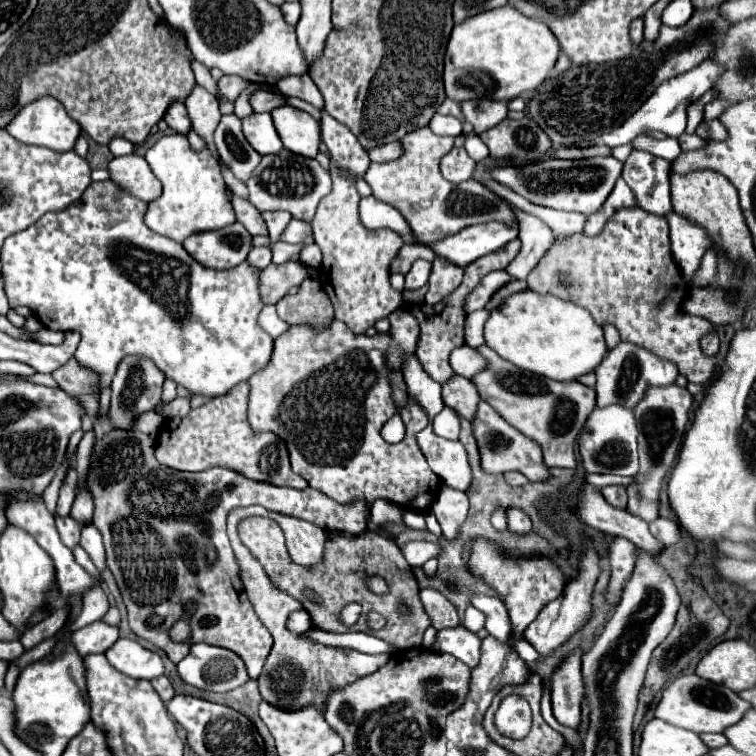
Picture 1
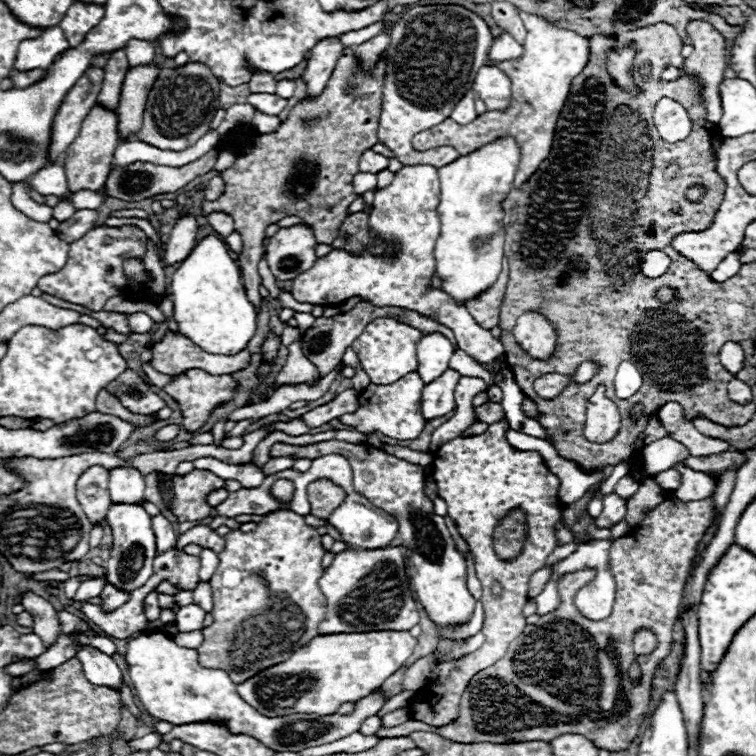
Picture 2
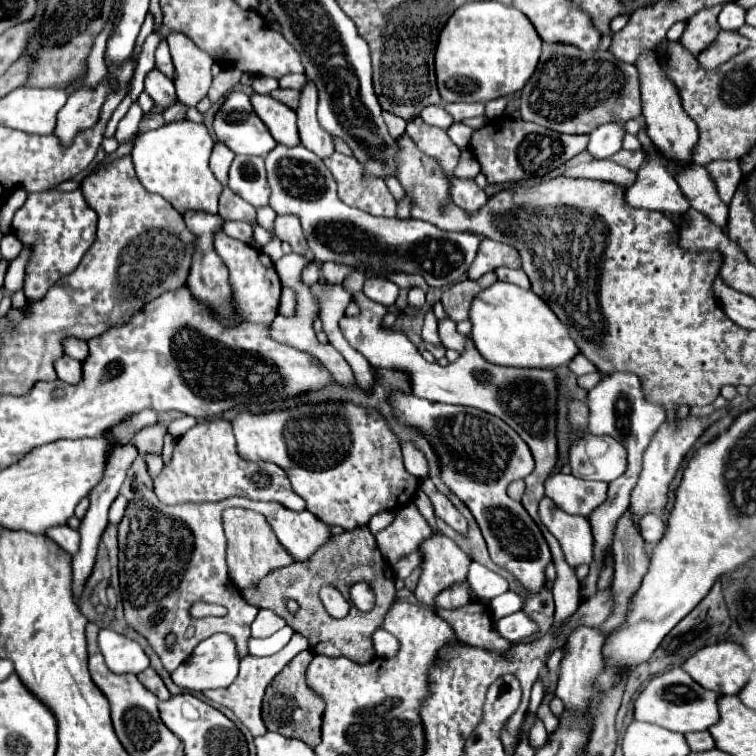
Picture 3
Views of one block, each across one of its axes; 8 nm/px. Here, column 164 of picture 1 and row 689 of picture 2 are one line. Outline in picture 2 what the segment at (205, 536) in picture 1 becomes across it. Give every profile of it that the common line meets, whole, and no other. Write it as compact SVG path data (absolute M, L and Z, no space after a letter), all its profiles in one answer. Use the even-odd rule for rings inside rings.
M668 494L668 496L672 496L672 498L666 498L662 504L658 504L654 510L650 510L650 512L648 512L648 516L646 516L646 518L644 518L644 522L640 524L640 528L636 528L636 530L634 530L632 534L628 534L628 536L618 538L618 540L616 540L616 544L612 544L612 546L610 546L610 550L608 550L612 576L614 576L614 580L616 580L616 600L614 600L612 614L610 614L608 618L600 620L600 622L592 622L592 630L590 630L590 622L588 622L588 618L578 616L576 606L568 606L568 602L570 602L570 600L574 600L576 592L578 592L586 582L590 582L590 580L596 576L596 572L594 572L594 570L576 570L576 572L564 574L564 576L558 580L558 594L560 594L560 600L562 600L562 604L558 606L558 610L554 610L552 614L540 616L538 626L536 626L536 624L534 624L534 626L532 626L532 624L528 624L528 626L526 626L526 630L524 630L524 632L522 632L514 642L510 642L508 652L506 652L506 656L504 656L502 660L498 660L494 666L490 666L490 668L486 668L486 670L478 672L478 674L470 680L470 684L468 684L468 688L464 690L462 700L460 700L460 716L458 716L452 724L448 724L448 726L440 726L440 728L438 728L438 734L440 734L440 736L450 738L450 740L454 740L454 742L462 742L462 744L474 744L474 742L510 744L510 742L530 742L530 740L550 742L550 740L554 740L556 736L562 736L562 734L582 734L582 736L590 738L590 740L594 742L594 746L598 746L600 750L620 752L620 750L626 750L626 748L630 746L630 742L638 736L640 724L642 724L642 720L644 720L644 716L646 716L646 712L648 712L650 700L652 700L652 678L654 678L654 672L658 670L658 666L662 664L662 660L668 656L668 650L670 650L670 646L672 646L672 628L674 628L674 624L676 624L676 620L678 620L678 608L680 608L680 602L682 602L684 584L686 584L686 578L688 578L688 574L690 574L692 560L696 558L698 544L702 542L702 538L706 536L708 528L710 528L710 526L714 524L714 520L716 520L716 510L714 510L712 497L692 502L680 502L674 494ZM632 636L634 636L634 652L636 652L636 654L650 654L650 652L654 650L654 646L656 646L656 638L658 638L658 646L656 646L656 650L654 650L650 656L640 656L640 666L638 666L638 664L632 664L632 660L636 660L636 658L638 658L638 656L632 652Z

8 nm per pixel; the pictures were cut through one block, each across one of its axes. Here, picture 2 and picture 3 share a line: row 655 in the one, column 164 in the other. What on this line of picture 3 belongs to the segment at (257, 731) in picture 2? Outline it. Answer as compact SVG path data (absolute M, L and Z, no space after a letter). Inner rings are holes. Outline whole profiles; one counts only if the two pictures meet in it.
M182 120L140 134L132 150L132 160L146 190L164 196L180 214L184 210L204 210L216 214L222 184L214 178L208 166L212 146L214 138L204 124Z

